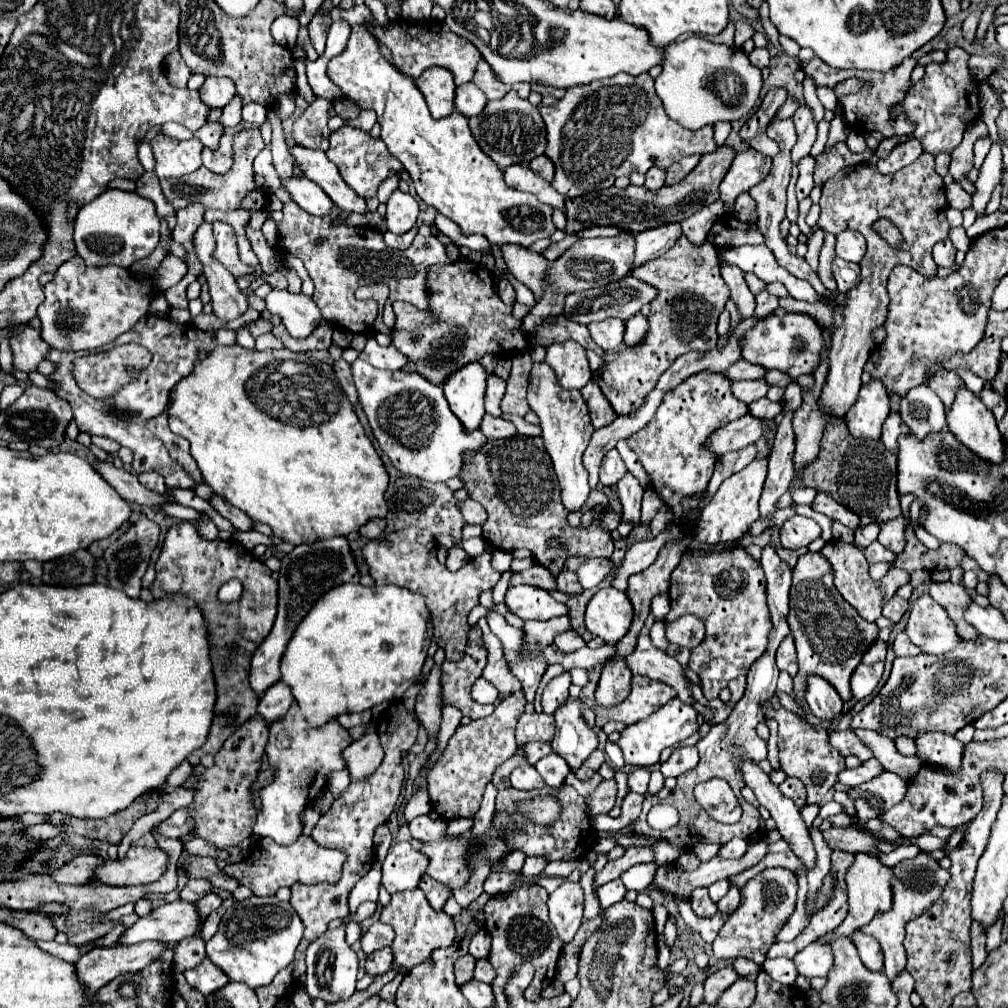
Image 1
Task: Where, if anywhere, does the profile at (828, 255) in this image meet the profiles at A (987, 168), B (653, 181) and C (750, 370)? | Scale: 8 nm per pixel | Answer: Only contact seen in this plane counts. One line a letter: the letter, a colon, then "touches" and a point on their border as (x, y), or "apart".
A: apart
B: apart
C: apart

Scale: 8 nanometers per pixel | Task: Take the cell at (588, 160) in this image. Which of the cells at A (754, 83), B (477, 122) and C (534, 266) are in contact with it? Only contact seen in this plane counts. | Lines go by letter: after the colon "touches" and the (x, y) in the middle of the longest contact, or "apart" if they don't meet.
A: touches (669, 115)
B: touches (545, 128)
C: apart

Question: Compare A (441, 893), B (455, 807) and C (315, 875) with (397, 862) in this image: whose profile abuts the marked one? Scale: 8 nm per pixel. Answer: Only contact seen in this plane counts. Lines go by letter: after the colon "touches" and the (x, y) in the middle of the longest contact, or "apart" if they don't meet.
A: touches (421, 879)
B: apart
C: apart

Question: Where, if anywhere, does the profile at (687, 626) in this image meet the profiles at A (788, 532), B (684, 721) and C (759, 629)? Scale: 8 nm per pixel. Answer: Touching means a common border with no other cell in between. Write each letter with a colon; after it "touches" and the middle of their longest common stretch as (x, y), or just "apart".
A: apart
B: apart
C: touches (699, 619)

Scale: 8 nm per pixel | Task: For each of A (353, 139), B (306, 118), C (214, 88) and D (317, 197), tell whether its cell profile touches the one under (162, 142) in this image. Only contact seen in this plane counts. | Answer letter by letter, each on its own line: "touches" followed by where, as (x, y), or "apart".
A: apart
B: apart
C: apart
D: apart

